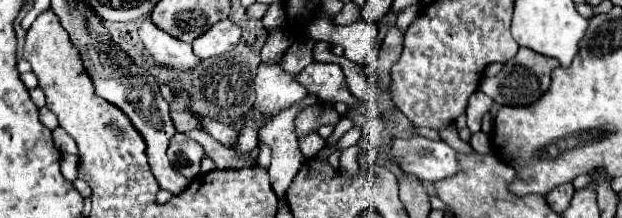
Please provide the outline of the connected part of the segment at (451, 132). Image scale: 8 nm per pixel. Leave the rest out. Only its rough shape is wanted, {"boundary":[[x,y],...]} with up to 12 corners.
{"boundary":[[455,123],[439,134],[444,142],[465,154],[474,152],[471,145],[459,137]]}

